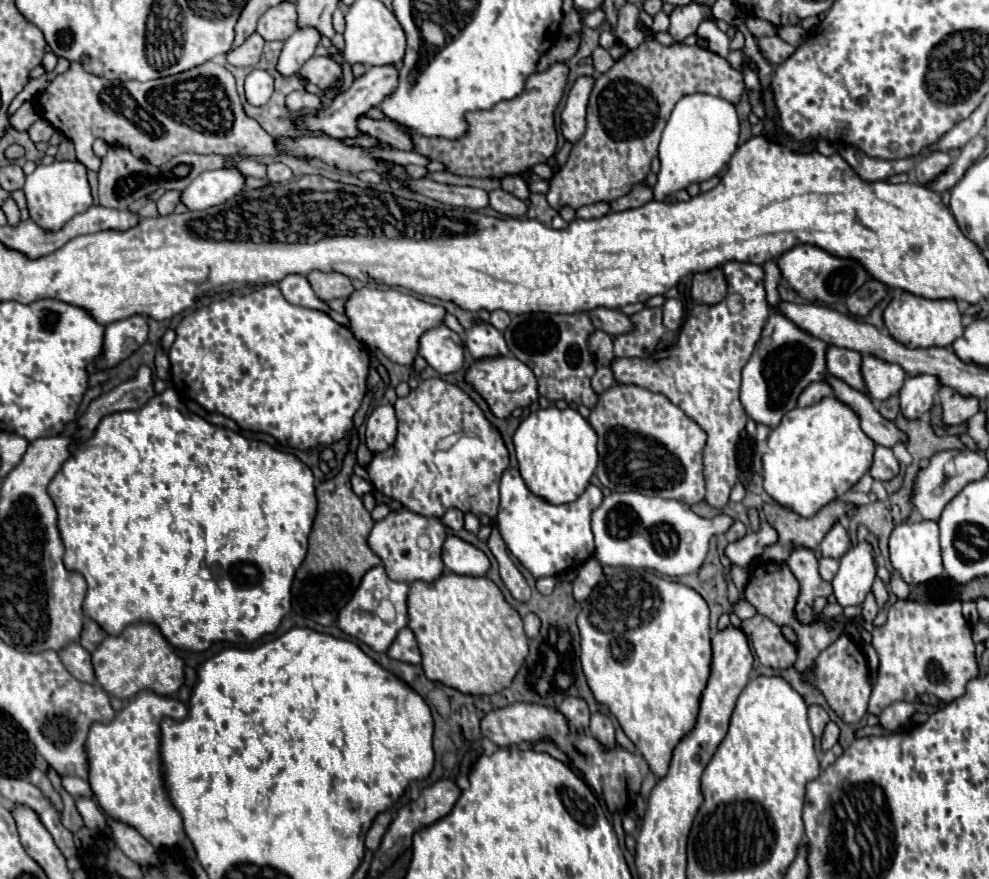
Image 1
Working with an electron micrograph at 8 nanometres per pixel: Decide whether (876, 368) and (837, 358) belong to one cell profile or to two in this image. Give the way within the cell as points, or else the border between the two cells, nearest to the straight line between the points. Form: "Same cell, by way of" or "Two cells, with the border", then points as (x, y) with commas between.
Two cells, with the border (862, 355), (861, 372), (864, 380), (865, 392)

